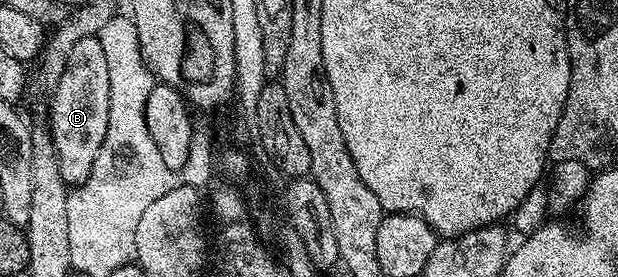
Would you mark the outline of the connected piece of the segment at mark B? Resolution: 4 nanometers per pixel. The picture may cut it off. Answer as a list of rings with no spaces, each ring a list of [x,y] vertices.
[[[96,35],[84,37],[71,48],[59,84],[53,88],[47,124],[68,185],[78,186],[89,178],[95,156],[106,138],[110,111],[110,72]]]

